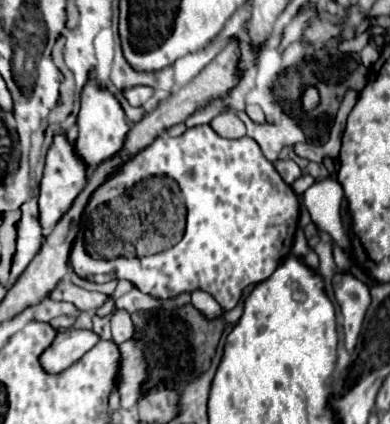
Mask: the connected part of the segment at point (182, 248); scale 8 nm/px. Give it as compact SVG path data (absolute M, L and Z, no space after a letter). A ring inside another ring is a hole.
M211 125L187 129L179 137L159 135L149 147L123 161L123 165L93 191L87 206L94 206L95 210L101 203L123 195L123 191L151 175L169 175L181 185L185 205L189 203L185 237L173 245L173 249L153 257L119 257L105 261L87 255L83 249L84 228L80 227L69 253L69 265L79 277L93 283L127 279L143 293L157 299L207 291L223 311L231 311L249 285L267 279L291 253L293 235L297 231L299 199L291 185L285 187L275 165L261 157L261 147L251 137L235 141L223 139L211 129Z

